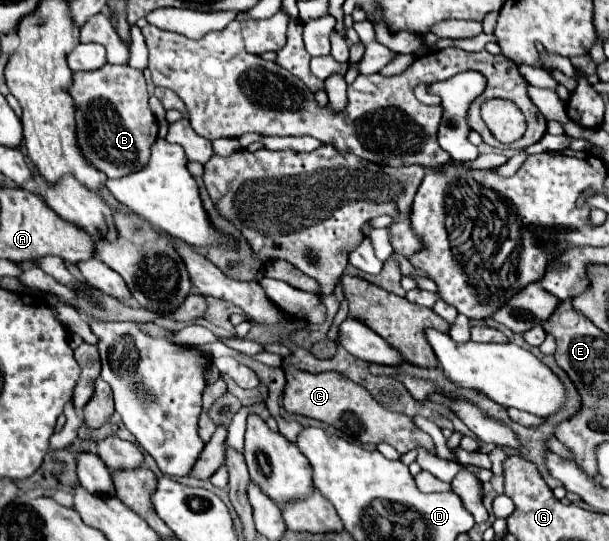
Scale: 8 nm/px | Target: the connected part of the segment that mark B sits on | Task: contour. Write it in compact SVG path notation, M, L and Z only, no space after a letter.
M104 64L96 72L74 72L70 94L76 102L76 132L84 156L108 178L122 178L142 170L150 160L156 118L148 108L144 74L128 64Z

